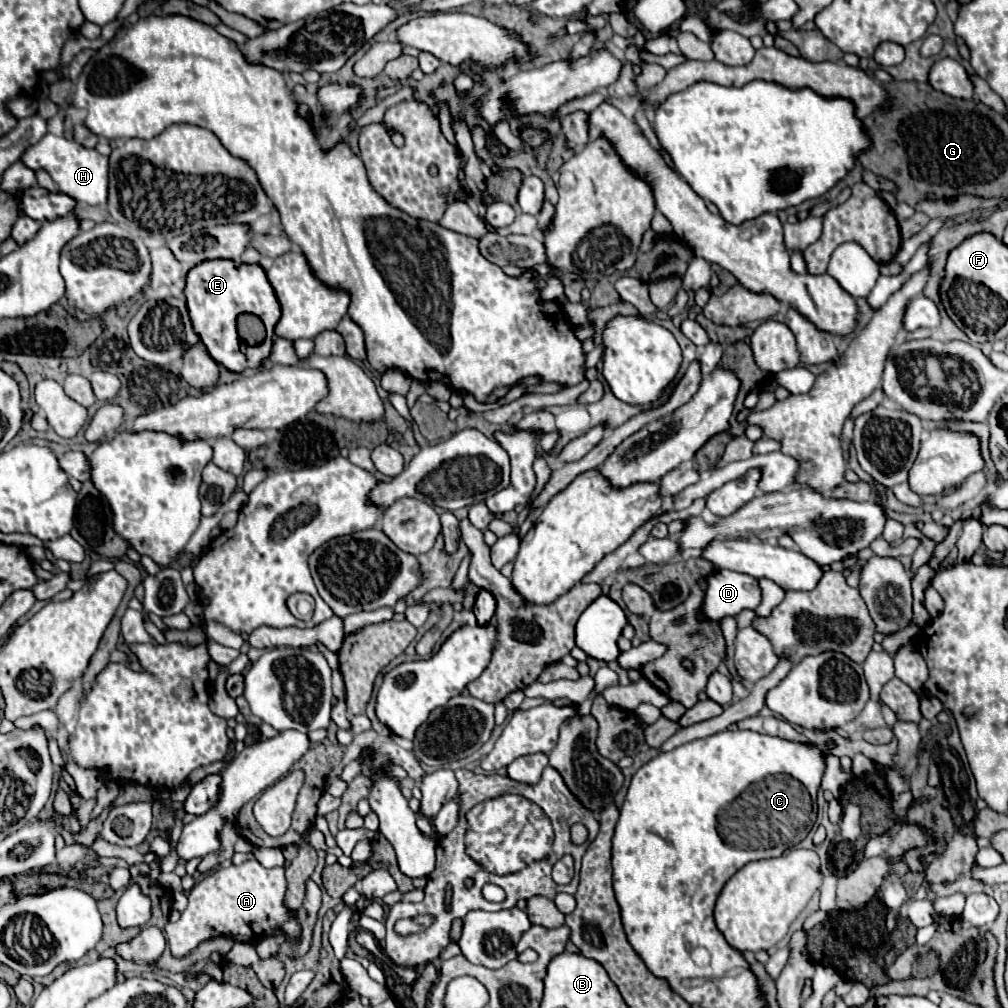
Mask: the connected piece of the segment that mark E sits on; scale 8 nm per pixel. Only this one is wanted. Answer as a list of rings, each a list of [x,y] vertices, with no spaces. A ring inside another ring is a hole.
[[[229,259],[205,261],[187,273],[185,297],[187,297],[187,309],[191,315],[195,333],[201,337],[201,343],[219,365],[223,365],[225,369],[233,373],[241,373],[243,369],[261,367],[267,361],[271,353],[271,345],[273,345],[271,341],[273,329],[279,321],[281,309],[273,293],[273,287],[269,285],[265,277],[265,269],[261,265],[245,265],[245,263],[235,263]],[[243,313],[257,315],[265,323],[267,337],[269,337],[265,343],[257,347],[247,347],[239,339],[237,317]]]

